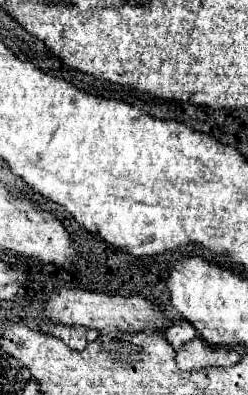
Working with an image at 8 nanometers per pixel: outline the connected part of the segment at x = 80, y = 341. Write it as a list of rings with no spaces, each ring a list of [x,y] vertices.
[[[71,327],[69,347],[81,351],[81,349],[85,349],[87,343],[87,329],[85,327]]]

